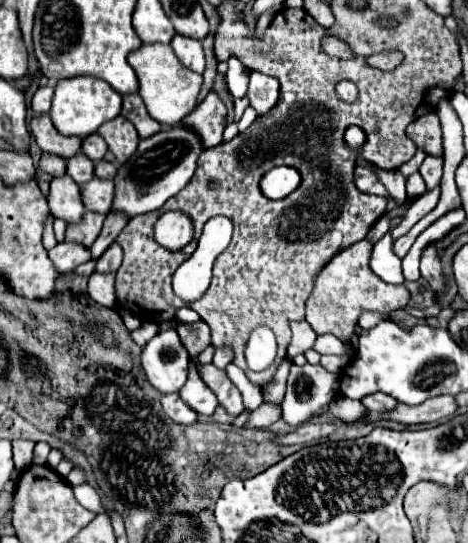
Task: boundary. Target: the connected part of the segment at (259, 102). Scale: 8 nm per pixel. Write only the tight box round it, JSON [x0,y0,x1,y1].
[247,71,279,117]

